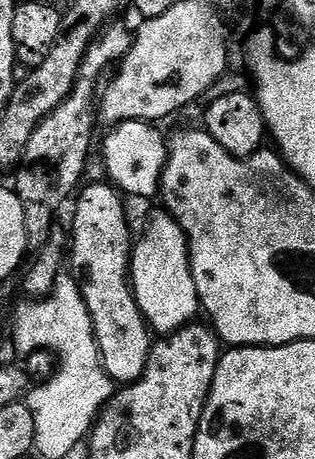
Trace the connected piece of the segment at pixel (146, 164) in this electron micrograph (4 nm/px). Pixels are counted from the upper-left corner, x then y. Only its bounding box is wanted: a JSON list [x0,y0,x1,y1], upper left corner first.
[99,122,169,198]

